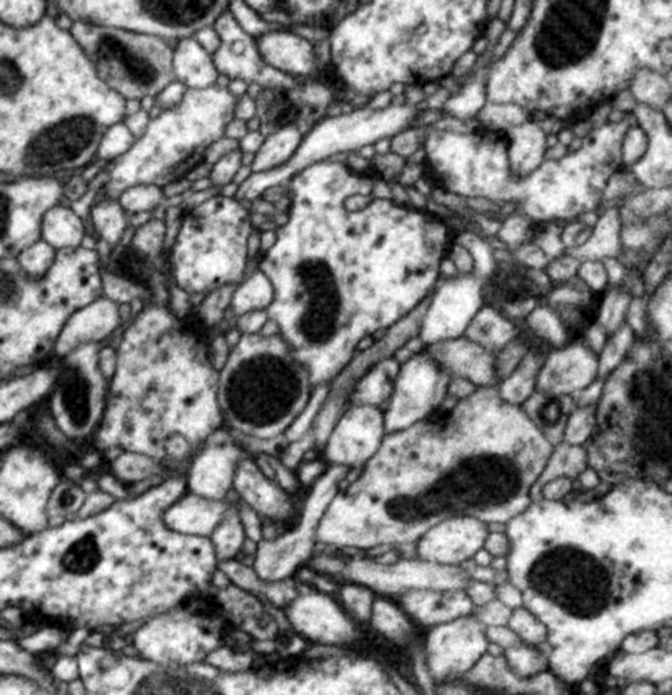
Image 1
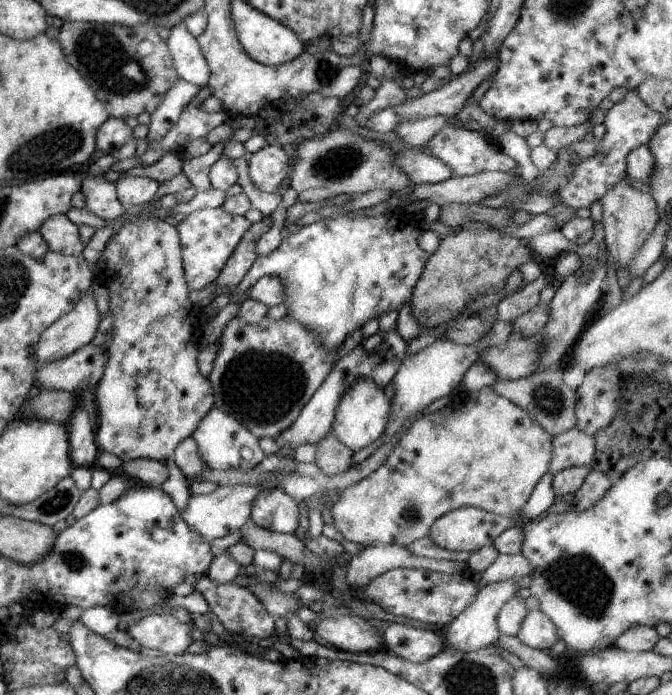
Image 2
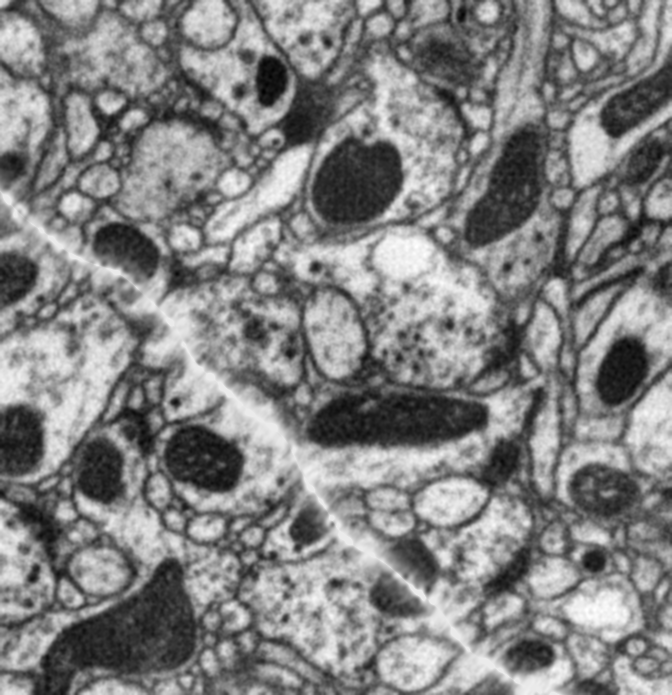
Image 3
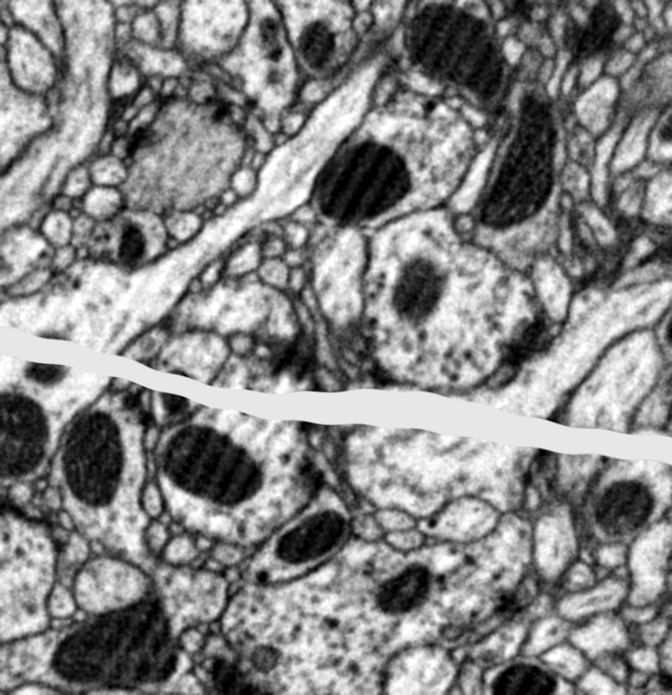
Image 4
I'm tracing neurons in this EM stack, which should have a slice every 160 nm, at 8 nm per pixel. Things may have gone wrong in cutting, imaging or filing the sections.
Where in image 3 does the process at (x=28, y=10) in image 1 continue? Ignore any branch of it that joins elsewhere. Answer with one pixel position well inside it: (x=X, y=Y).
(x=16, y=37)

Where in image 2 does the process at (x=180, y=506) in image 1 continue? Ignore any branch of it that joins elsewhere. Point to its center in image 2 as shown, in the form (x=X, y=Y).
(x=225, y=511)

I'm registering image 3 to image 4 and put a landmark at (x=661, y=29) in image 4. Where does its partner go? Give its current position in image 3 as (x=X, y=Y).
(x=650, y=44)

